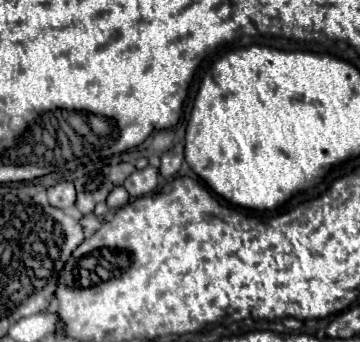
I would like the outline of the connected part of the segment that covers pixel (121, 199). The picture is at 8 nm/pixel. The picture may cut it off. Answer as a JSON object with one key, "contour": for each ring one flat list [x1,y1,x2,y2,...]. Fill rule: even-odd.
{"contour":[[118,186,118,188,114,188,114,190,110,192,106,204,108,204,112,210,116,210,116,208,122,208,122,206,127,204,129,200,130,196,128,192,126,192,125,188,123,186]]}

